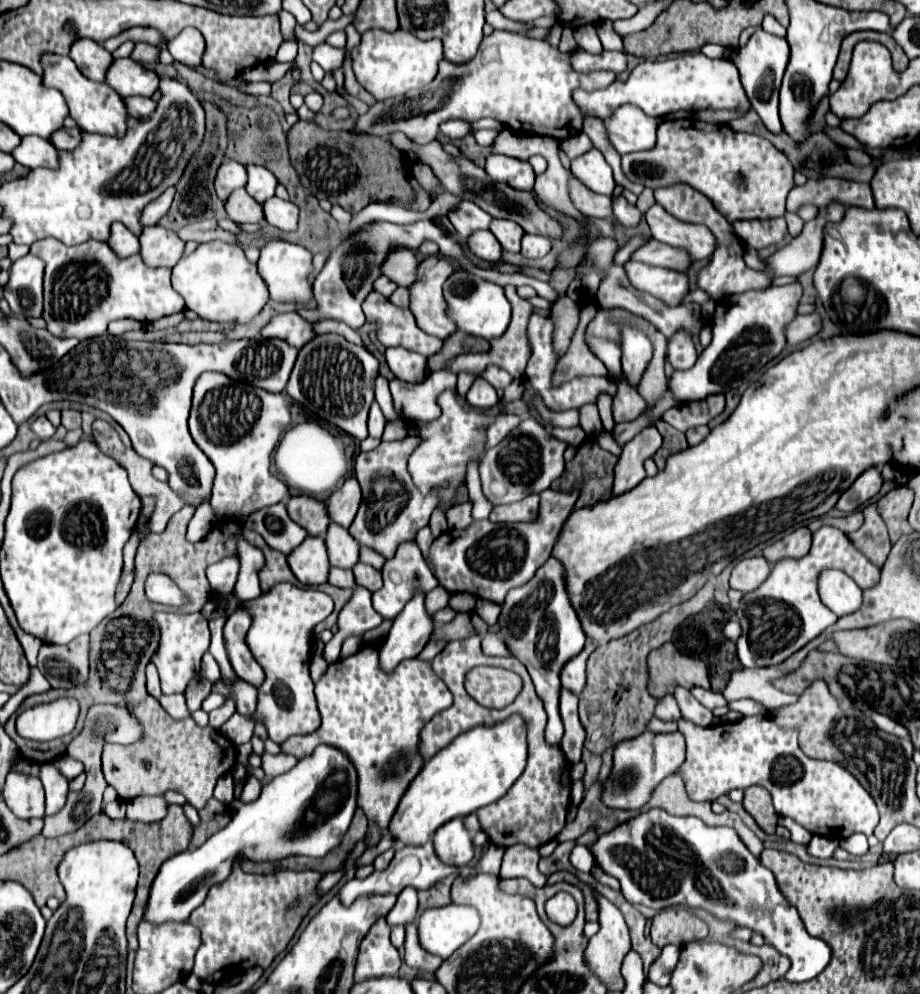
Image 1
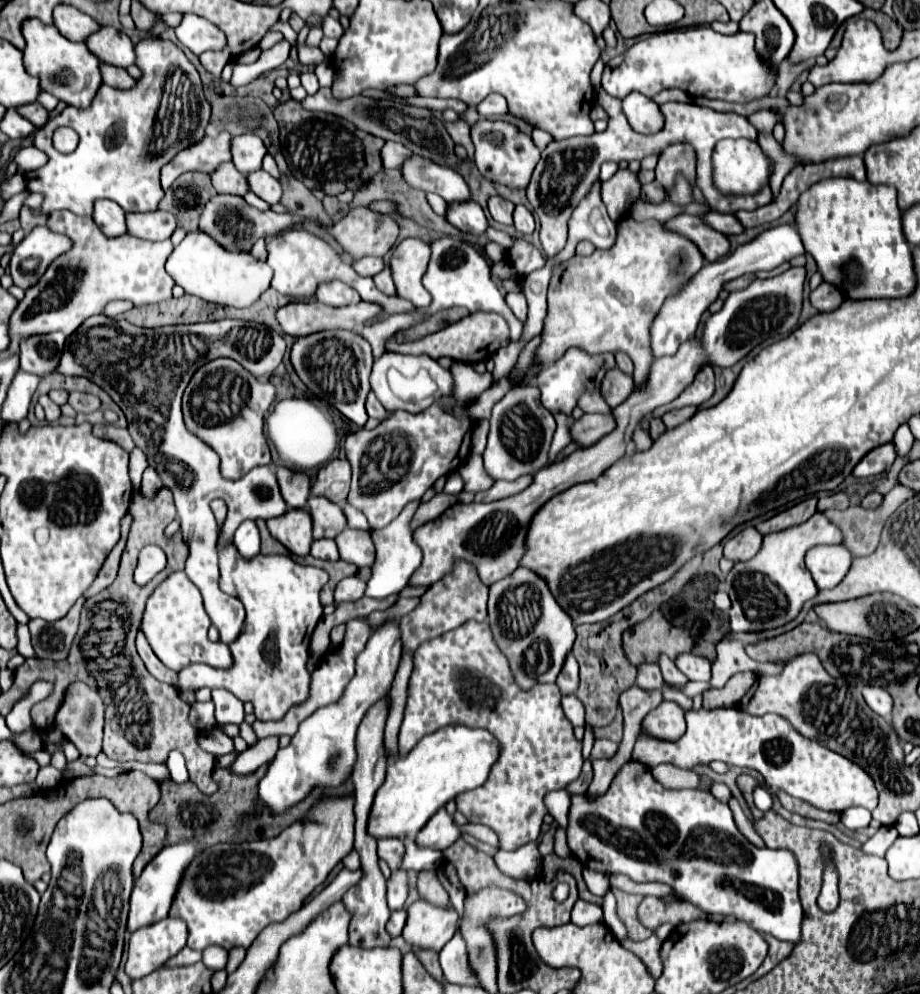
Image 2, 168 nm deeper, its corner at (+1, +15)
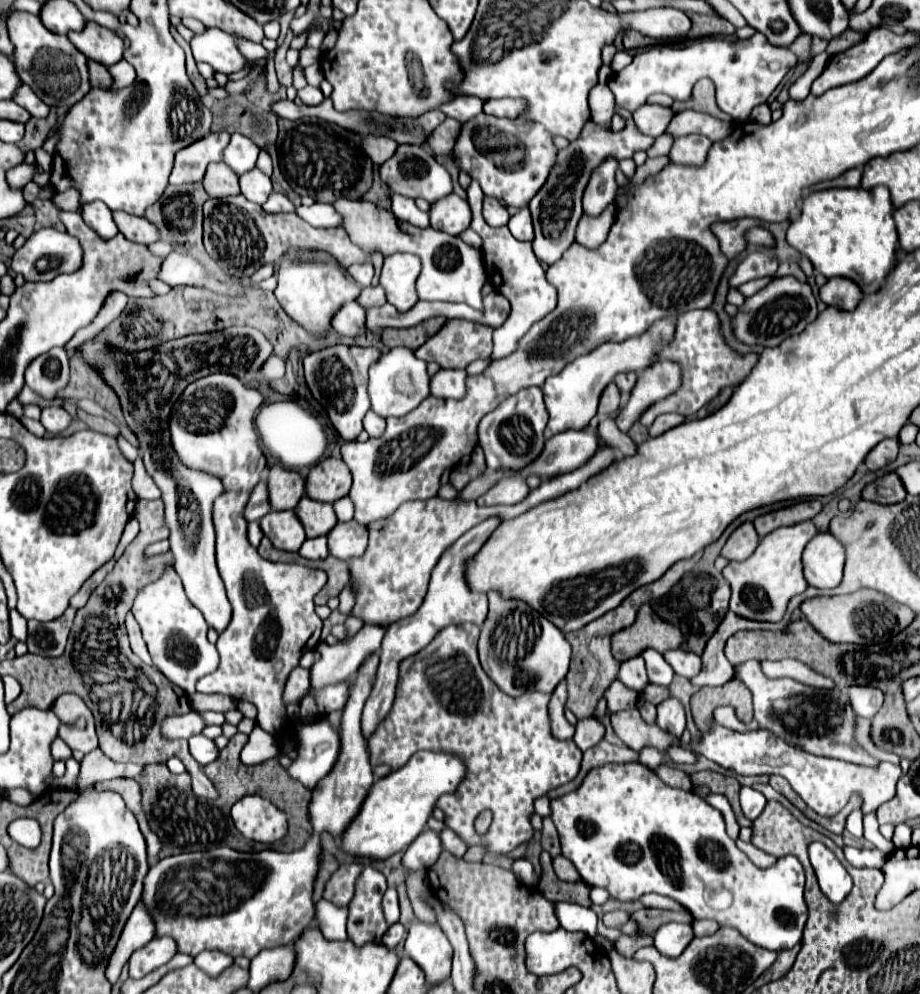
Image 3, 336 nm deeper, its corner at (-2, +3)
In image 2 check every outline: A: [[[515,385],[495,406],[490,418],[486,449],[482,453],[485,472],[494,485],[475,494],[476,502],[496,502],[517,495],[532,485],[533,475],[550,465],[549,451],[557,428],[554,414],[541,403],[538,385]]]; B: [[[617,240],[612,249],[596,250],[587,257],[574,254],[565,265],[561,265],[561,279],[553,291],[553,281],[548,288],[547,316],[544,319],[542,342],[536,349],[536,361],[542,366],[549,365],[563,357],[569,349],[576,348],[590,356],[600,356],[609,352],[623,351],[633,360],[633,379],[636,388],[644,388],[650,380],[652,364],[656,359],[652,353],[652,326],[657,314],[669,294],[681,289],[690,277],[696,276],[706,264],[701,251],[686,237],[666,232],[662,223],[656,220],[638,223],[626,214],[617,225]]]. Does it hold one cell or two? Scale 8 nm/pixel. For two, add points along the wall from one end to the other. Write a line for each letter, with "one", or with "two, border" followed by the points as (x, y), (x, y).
A: two, border (531, 476), (529, 474), (518, 476), (514, 480), (500, 479), (494, 481)
B: one

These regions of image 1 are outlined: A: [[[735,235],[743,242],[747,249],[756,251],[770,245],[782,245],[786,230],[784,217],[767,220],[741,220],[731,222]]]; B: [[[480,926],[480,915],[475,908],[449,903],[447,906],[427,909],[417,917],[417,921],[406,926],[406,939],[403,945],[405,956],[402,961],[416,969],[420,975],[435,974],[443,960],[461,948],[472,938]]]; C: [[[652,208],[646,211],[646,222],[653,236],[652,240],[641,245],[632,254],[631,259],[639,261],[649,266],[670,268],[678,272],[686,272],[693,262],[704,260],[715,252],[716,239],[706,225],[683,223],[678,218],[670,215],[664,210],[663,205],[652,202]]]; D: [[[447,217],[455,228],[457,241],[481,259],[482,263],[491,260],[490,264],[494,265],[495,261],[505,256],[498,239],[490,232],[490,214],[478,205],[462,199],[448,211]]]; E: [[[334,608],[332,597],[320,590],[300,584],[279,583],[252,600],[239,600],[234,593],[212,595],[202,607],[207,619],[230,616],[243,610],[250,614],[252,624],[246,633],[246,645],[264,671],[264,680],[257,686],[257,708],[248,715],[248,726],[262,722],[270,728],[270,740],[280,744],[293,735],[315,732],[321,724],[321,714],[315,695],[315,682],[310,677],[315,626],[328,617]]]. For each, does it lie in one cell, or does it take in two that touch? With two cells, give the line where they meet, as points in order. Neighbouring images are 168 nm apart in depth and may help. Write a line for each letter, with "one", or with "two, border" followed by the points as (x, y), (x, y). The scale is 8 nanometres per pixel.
A: one
B: two, border (416, 922), (418, 943), (430, 953), (443, 959)
C: two, border (653, 238), (674, 246), (683, 247), (693, 261)
D: two, border (488, 229), (475, 230), (466, 239), (465, 245)
E: one

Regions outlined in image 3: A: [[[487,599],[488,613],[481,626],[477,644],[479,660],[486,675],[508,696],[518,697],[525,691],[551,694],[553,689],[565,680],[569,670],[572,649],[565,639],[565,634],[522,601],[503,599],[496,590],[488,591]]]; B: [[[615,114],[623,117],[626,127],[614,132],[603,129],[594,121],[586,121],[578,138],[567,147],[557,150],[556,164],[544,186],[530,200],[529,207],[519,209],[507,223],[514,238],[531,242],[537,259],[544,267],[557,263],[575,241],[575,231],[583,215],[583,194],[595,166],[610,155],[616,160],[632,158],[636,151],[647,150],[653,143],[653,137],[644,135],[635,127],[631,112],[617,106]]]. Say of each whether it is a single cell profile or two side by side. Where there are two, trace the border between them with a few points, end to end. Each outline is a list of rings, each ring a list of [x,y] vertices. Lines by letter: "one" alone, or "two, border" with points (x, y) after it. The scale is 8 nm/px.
A: one
B: two, border (529, 207), (533, 230), (531, 242)

